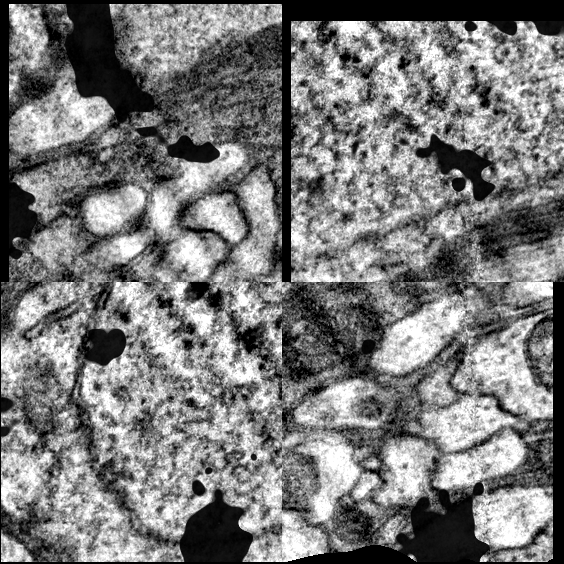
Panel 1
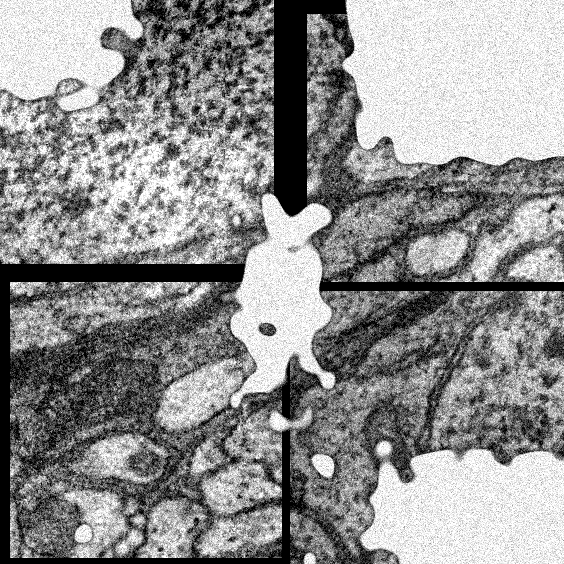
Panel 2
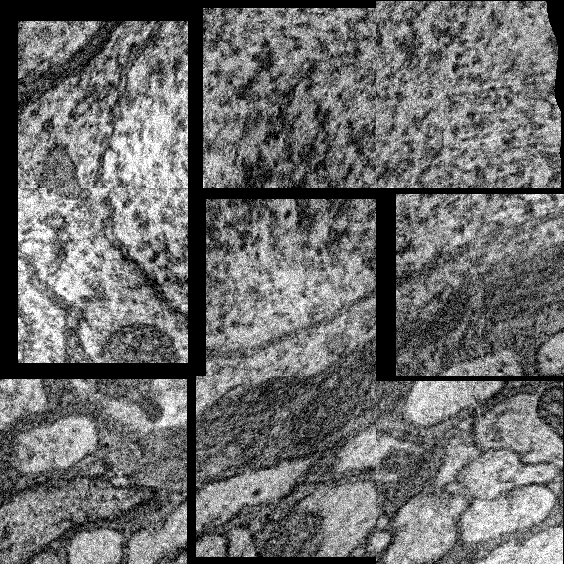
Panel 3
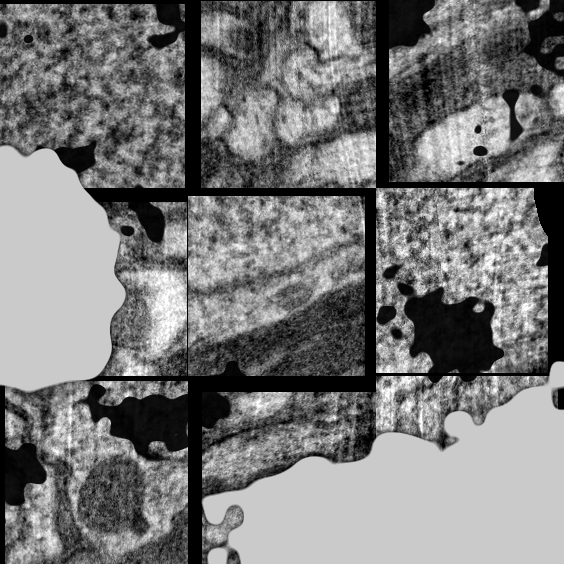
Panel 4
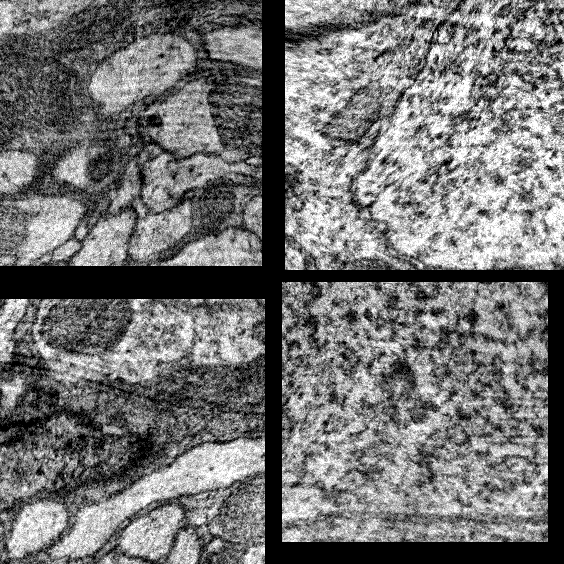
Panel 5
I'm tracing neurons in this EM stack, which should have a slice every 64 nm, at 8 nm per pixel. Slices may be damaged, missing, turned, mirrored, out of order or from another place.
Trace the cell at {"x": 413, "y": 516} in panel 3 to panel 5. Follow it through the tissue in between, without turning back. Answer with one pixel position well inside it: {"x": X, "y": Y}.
{"x": 103, "y": 254}

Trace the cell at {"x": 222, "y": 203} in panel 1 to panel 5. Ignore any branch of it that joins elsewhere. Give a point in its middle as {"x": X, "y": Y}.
{"x": 151, "y": 535}

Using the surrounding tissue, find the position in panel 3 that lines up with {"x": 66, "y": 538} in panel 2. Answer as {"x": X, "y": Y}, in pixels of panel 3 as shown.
{"x": 303, "y": 548}

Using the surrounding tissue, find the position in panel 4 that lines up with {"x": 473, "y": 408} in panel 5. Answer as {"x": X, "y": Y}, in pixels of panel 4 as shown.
{"x": 443, "y": 271}

